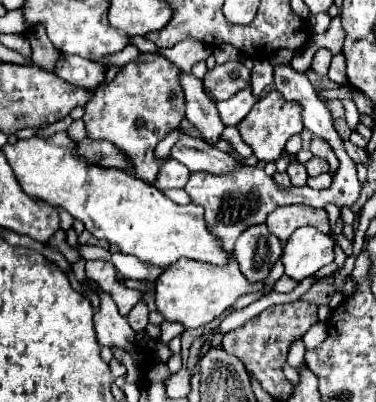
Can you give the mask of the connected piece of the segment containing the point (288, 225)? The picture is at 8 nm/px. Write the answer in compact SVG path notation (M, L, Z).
M290 205L276 209L270 213L266 219L266 225L272 235L276 235L282 243L298 229L304 225L312 225L322 233L330 233L330 221L326 209L314 209L314 207L304 207L304 205Z

